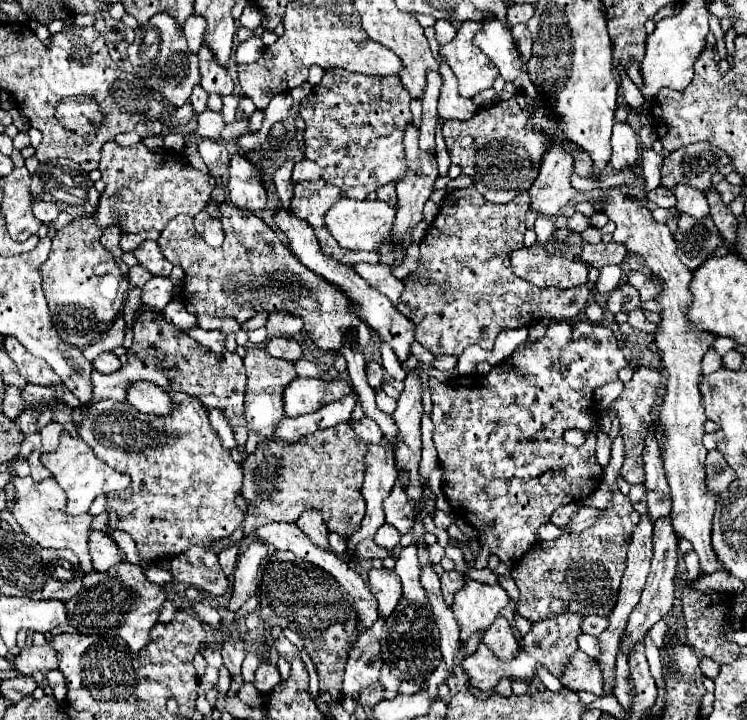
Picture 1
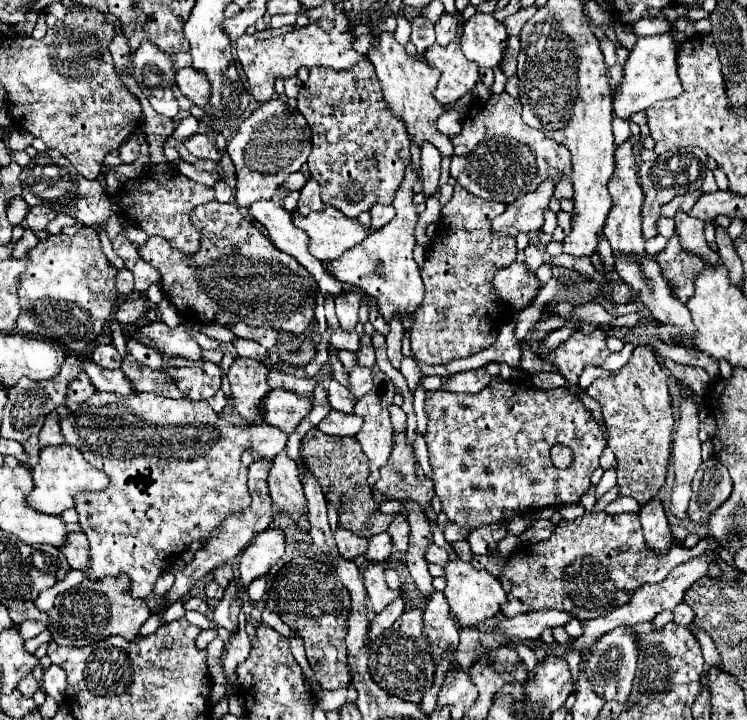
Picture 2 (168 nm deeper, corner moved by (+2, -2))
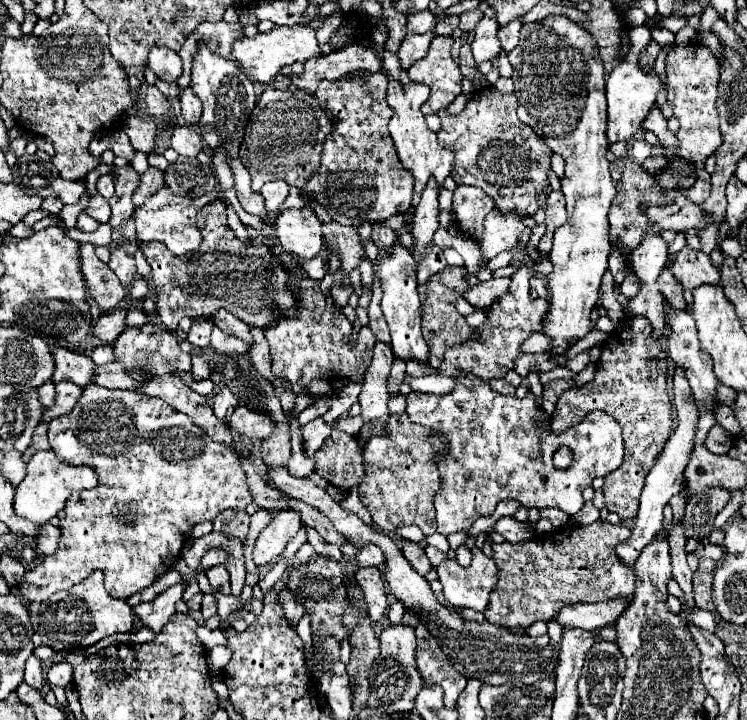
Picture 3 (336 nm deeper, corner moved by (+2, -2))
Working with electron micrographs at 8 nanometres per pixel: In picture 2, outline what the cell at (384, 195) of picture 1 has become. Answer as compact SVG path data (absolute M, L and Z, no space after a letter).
M374 204L372 206L372 230L382 228L394 218L394 206L392 204Z

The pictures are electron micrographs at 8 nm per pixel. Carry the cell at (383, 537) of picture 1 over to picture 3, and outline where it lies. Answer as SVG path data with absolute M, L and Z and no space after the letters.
M368 544L364 548L360 548L358 556L356 556L356 564L358 568L366 568L366 566L380 566L384 562L382 550L376 544Z

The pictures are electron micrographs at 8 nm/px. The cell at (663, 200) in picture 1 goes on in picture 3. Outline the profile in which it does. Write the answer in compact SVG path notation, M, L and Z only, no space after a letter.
M697 179L694 186L684 192L684 196L697 204L702 204L708 198L711 192L710 182Z

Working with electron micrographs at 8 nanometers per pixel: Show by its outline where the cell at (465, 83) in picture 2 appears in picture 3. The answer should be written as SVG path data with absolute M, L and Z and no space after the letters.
M434 36L428 56L414 66L410 66L410 82L420 82L430 86L430 98L422 104L424 114L434 114L446 108L462 92L462 72L452 58L450 36Z

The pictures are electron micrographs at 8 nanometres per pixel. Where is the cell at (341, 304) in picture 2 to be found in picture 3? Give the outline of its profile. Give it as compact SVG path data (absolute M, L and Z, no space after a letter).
M330 222L322 228L324 238L328 238L328 242L334 242L334 254L342 256L342 270L350 272L354 268L360 266L362 262L362 248L358 244L358 232L354 226L342 226L338 222Z

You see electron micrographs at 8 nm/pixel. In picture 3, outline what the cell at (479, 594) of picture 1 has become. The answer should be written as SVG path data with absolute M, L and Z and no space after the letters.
M472 548L472 564L462 568L454 558L436 566L444 598L454 608L472 608L484 612L490 592L498 580L498 568L480 548Z

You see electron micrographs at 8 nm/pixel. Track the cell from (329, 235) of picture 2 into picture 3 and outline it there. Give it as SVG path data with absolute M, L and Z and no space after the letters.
M310 208L284 210L268 224L274 226L270 238L274 238L286 252L304 260L314 258L320 252L320 220Z

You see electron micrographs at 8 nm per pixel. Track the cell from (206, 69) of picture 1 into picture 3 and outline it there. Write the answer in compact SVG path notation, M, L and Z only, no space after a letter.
M186 88L180 96L180 104L182 104L182 120L186 124L198 124L200 116L202 116L202 104L200 100L194 96L192 88Z

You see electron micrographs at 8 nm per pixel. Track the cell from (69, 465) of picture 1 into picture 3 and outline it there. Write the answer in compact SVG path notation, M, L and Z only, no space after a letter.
M36 452L30 462L26 464L26 478L20 482L14 494L14 512L22 518L28 518L34 524L44 524L50 522L60 510L64 510L66 500L72 492L80 490L90 490L98 484L96 472L88 466L70 466L66 462L56 460L54 452Z

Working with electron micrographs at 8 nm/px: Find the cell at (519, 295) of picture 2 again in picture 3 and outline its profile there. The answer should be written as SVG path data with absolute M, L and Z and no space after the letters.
M492 278L490 282L480 282L476 286L472 286L464 298L474 306L474 308L488 308L490 304L494 304L500 296L504 296L504 292L508 292L510 286L510 278Z

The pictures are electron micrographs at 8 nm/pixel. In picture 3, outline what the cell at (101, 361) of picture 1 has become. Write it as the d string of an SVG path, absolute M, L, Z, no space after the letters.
M110 344L94 348L92 360L94 360L94 364L108 364L108 362L114 362L114 348L112 348Z

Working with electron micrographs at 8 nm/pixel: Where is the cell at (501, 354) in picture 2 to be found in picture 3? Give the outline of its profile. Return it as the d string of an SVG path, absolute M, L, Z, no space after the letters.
M406 362L406 374L408 376L424 376L424 374L436 374L438 370L432 366L420 366L418 362Z

